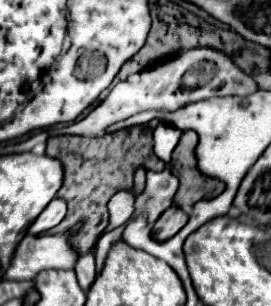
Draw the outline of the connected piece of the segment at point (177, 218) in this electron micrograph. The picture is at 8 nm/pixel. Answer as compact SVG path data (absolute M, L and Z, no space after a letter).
M172 206L172 208L168 208L168 210L158 218L158 222L154 224L154 228L152 228L154 238L156 238L158 242L164 242L164 240L172 238L178 230L182 230L182 228L186 226L186 222L188 222L188 216L186 216L180 208Z

